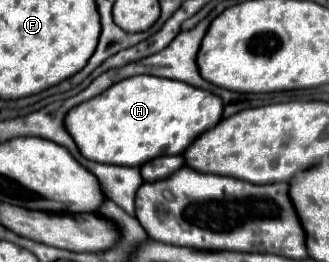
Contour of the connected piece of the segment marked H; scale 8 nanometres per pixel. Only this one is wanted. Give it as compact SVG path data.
M132 76L116 82L104 94L72 108L66 118L66 130L70 130L82 156L88 160L118 166L142 166L144 162L150 162L152 158L164 154L184 154L200 134L204 134L222 120L222 112L224 112L222 98L208 90L188 86L180 80L156 76Z

